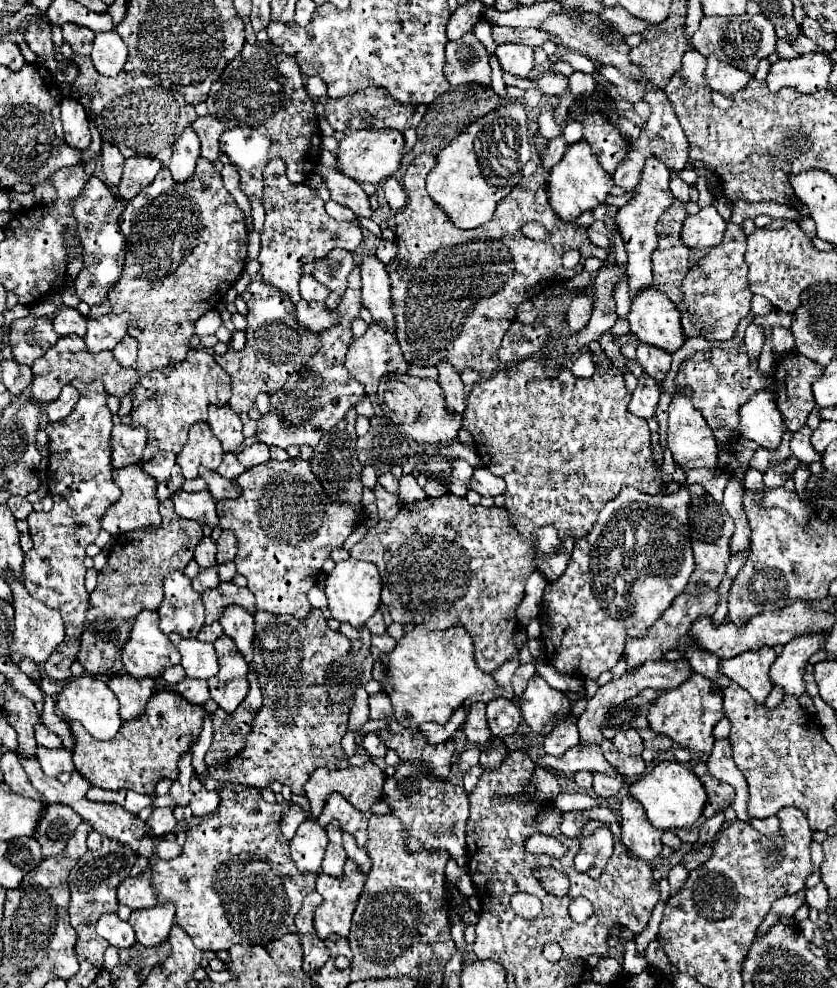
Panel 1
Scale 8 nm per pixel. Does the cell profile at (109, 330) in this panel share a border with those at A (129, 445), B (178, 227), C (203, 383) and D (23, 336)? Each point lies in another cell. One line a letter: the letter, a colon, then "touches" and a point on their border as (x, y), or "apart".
A: apart
B: touches (129, 318)
C: touches (93, 352)
D: apart

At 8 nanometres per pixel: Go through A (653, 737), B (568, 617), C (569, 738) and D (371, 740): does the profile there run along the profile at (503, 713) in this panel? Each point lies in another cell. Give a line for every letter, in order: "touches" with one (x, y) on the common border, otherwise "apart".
A: apart
B: apart
C: apart
D: apart

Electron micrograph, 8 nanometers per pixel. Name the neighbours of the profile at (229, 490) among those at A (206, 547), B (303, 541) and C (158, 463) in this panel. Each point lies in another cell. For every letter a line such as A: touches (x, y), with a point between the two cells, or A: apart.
A: apart
B: touches (231, 497)
C: apart

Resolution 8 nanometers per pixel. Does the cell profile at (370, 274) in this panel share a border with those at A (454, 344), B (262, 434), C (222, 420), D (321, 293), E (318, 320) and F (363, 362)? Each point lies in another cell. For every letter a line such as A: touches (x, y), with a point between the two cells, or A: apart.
A: touches (391, 296)
B: touches (361, 284)
C: apart
D: apart
E: apart
F: touches (382, 325)

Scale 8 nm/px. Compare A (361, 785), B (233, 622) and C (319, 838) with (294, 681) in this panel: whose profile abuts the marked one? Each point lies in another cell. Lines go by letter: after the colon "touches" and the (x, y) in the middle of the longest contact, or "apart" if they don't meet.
A: touches (317, 768)
B: touches (252, 638)
C: apart

